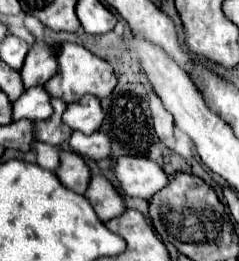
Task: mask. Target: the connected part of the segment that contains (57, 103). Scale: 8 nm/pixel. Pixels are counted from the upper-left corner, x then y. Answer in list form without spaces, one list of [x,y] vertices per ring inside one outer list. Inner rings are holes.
[[[52,99],[52,107],[54,107],[52,117],[34,123],[34,139],[50,145],[62,145],[72,135],[72,129],[62,123],[62,113],[66,109],[66,103],[60,99]]]

